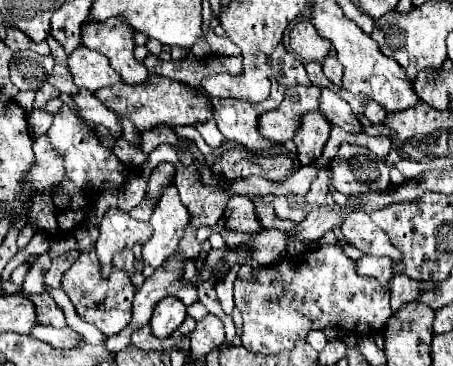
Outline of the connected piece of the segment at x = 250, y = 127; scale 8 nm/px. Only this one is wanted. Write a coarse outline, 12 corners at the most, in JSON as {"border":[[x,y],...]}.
{"border":[[272,80],[262,104],[214,98],[214,120],[226,140],[252,152],[274,146],[256,130],[260,114],[278,108],[286,88]]}

